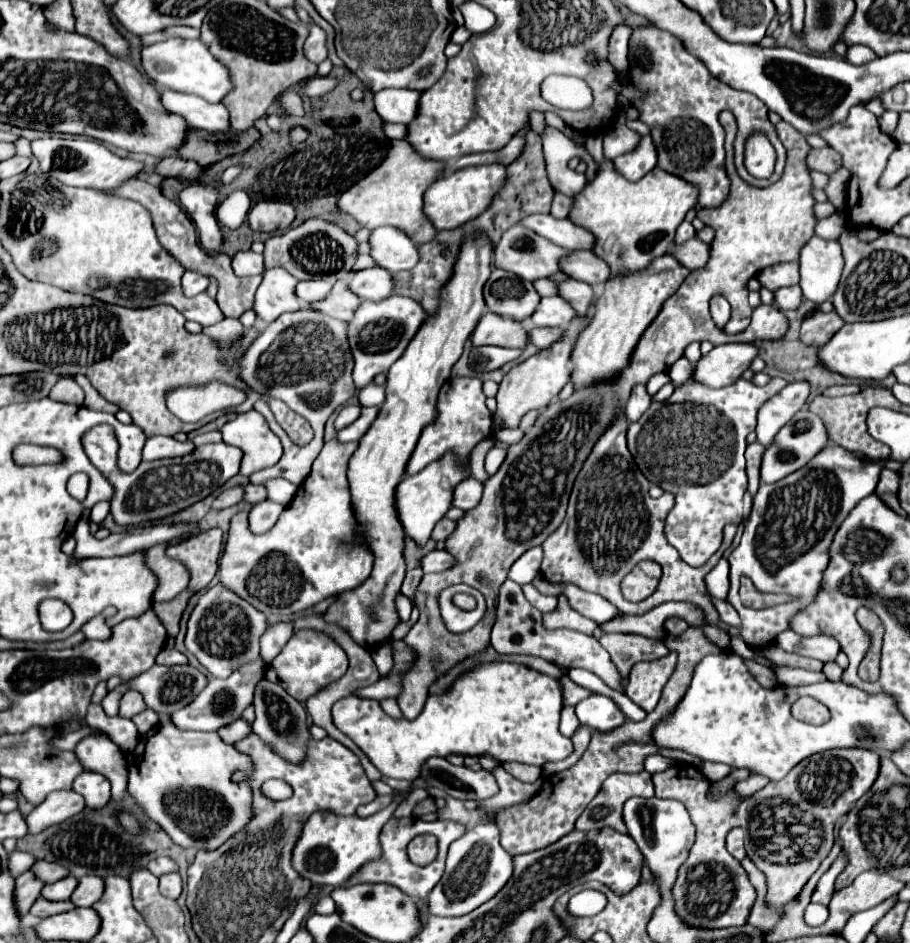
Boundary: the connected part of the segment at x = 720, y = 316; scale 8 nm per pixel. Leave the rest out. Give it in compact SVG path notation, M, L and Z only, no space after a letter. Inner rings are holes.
M714 295L710 299L710 313L712 313L714 323L722 329L724 323L730 319L730 305L728 305L728 301L726 301L724 295Z

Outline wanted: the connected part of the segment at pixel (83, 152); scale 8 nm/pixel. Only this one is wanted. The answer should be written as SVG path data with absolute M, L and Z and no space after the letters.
M36 139L30 143L32 155L38 159L40 169L54 179L60 179L64 185L74 185L74 187L92 187L98 191L104 189L114 189L120 183L124 183L130 177L136 177L142 171L142 163L132 161L132 159L122 159L108 151L102 143L88 139Z

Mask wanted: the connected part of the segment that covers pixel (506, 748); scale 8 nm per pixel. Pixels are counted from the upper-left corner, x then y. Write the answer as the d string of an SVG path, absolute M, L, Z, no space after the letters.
M488 661L488 663L480 663L472 669L468 669L466 673L462 673L442 695L428 695L426 705L422 709L422 713L408 721L408 719L392 719L390 715L386 715L380 707L378 701L372 699L360 699L360 697L348 697L348 699L340 699L334 707L332 707L332 719L336 723L336 727L348 735L360 749L366 751L366 757L372 759L372 765L384 775L384 777L394 777L394 779L416 779L416 773L420 771L420 765L428 759L428 757L448 757L448 755L490 755L494 757L498 763L508 763L508 761L520 761L520 763L528 763L528 765L544 765L548 761L562 761L572 753L572 741L568 737L564 737L558 729L558 721L560 721L560 709L562 709L562 691L560 691L560 683L558 679L544 675L536 669L530 669L526 665L518 665L518 663L508 663L508 661Z

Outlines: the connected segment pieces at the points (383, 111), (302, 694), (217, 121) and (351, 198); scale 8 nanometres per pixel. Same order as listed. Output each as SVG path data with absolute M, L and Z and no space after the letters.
M384 89L374 93L374 109L386 123L408 125L418 111L418 91Z
M300 629L296 635L282 647L280 655L268 665L268 675L276 675L284 689L288 689L288 695L292 695L296 701L306 703L320 687L328 687L332 679L340 679L344 671L348 669L348 657L344 649L326 633L316 629Z
M170 89L160 93L160 101L166 111L180 115L194 129L204 129L210 133L230 129L228 111L222 103L208 103L196 95L186 95Z
M392 141L392 151L388 151L388 159L374 167L360 183L354 183L344 195L338 199L338 209L356 219L360 227L376 229L376 227L396 227L412 237L416 243L428 243L434 239L436 229L426 219L422 211L422 193L442 173L442 163L428 161L420 157L406 141Z

